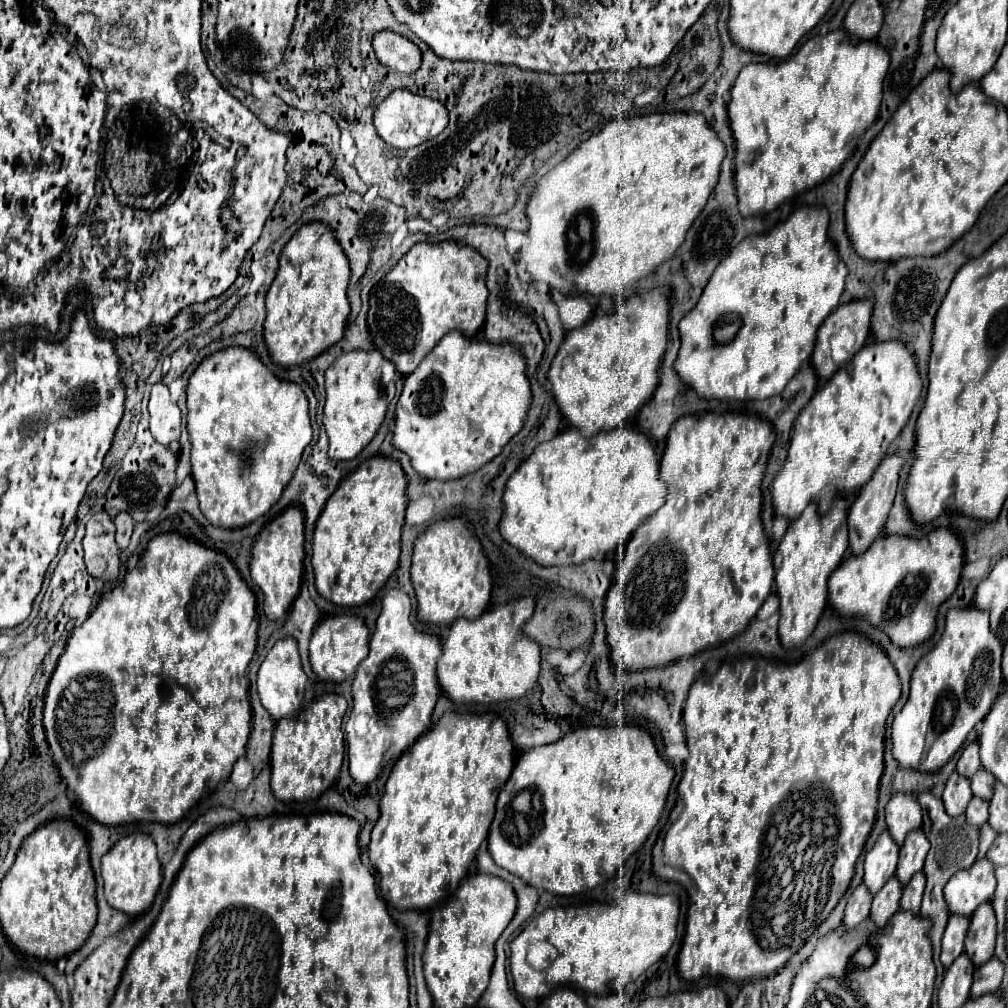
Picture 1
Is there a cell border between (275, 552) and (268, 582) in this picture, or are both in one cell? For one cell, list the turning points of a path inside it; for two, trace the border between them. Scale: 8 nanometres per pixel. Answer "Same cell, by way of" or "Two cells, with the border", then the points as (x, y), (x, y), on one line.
Same cell, by way of (269, 581)

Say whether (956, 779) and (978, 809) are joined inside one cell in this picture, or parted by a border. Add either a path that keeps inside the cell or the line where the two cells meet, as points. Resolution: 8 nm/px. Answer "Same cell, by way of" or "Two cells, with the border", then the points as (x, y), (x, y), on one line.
Two cells, with the border (964, 815), (967, 806), (969, 805), (969, 802), (971, 801), (971, 798), (973, 798), (974, 795)

